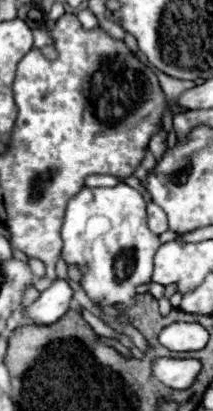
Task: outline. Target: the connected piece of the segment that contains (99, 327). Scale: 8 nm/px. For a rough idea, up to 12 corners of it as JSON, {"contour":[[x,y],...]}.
{"contour":[[86,311],[86,321],[100,337],[118,339],[118,331],[102,323],[90,311]]}

